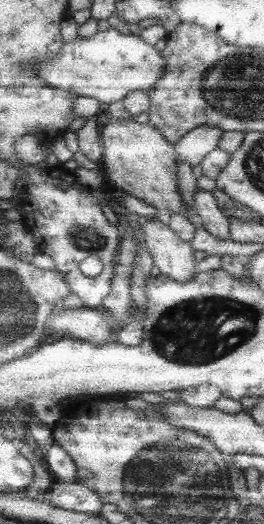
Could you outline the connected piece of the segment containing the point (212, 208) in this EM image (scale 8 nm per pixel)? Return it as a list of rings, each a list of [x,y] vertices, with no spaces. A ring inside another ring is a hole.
[[[197,190],[196,209],[201,218],[201,226],[218,239],[230,238],[229,217],[225,216],[211,192]]]

